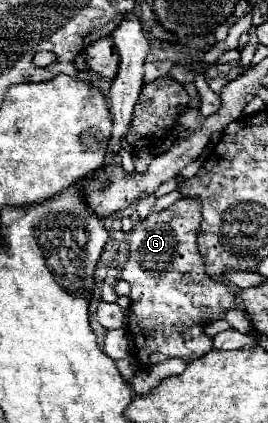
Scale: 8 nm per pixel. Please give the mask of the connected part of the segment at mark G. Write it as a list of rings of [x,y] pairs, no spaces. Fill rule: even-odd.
[[[184,198],[158,214],[140,220],[130,234],[130,256],[120,278],[130,284],[128,332],[134,342],[134,358],[142,366],[154,366],[170,358],[194,362],[212,350],[212,336],[204,330],[228,310],[238,308],[236,296],[224,282],[214,282],[204,272],[196,234],[200,226],[200,202]]]

